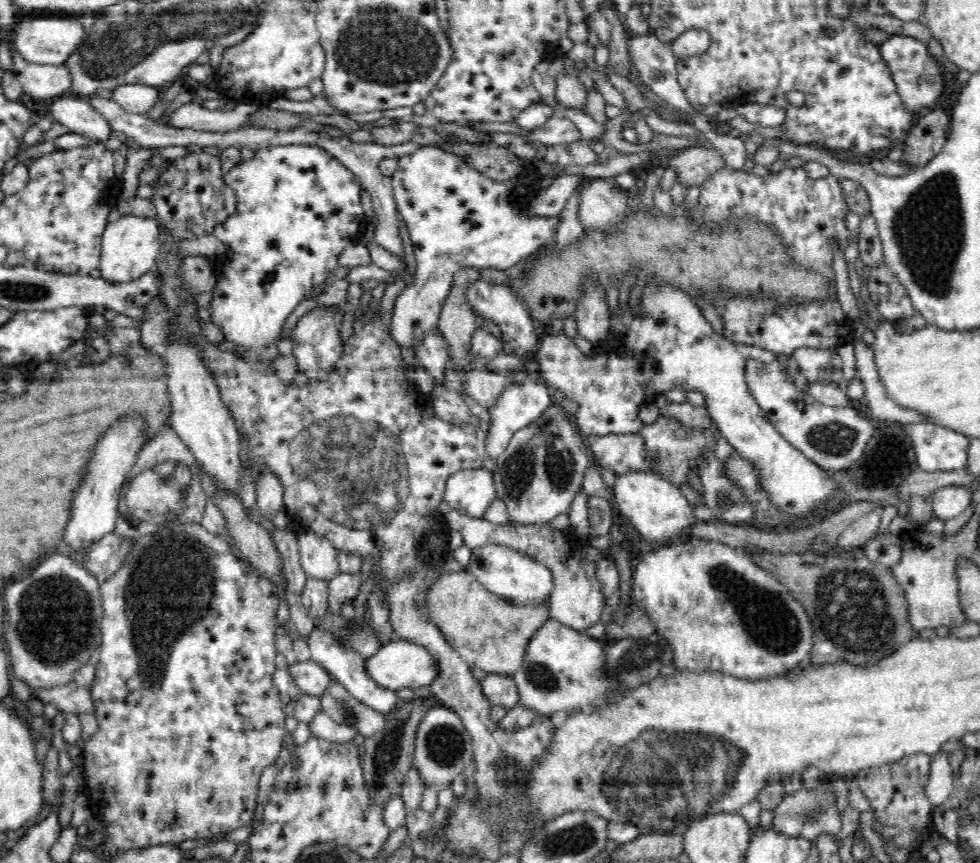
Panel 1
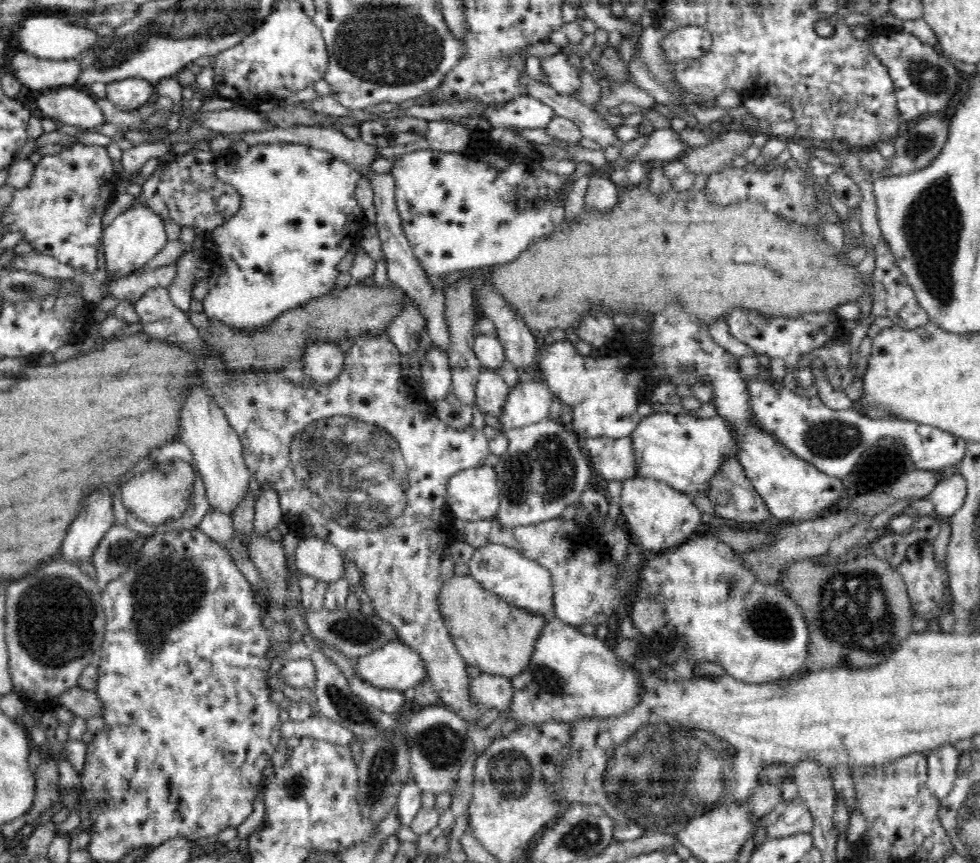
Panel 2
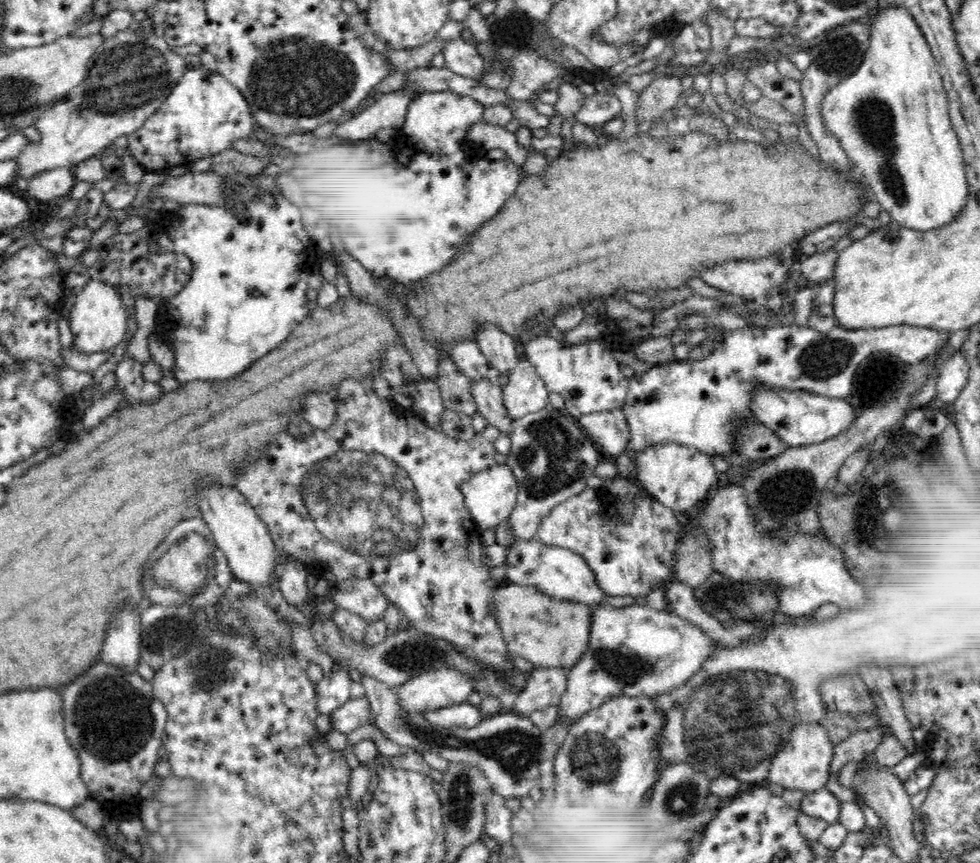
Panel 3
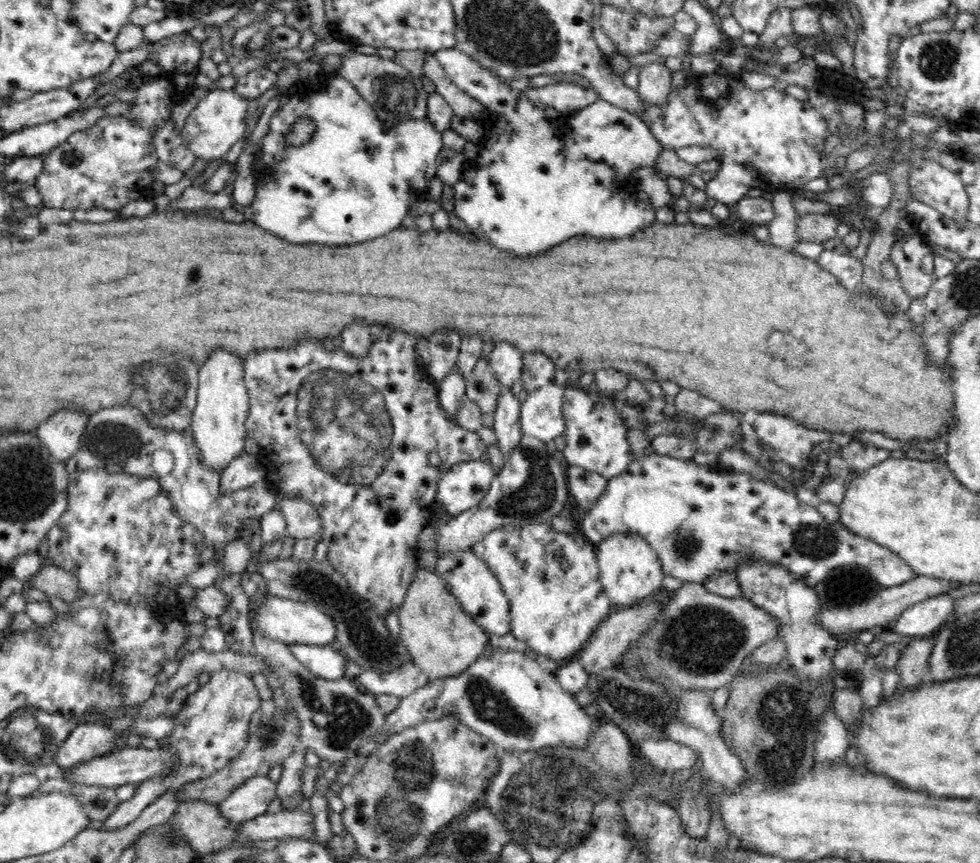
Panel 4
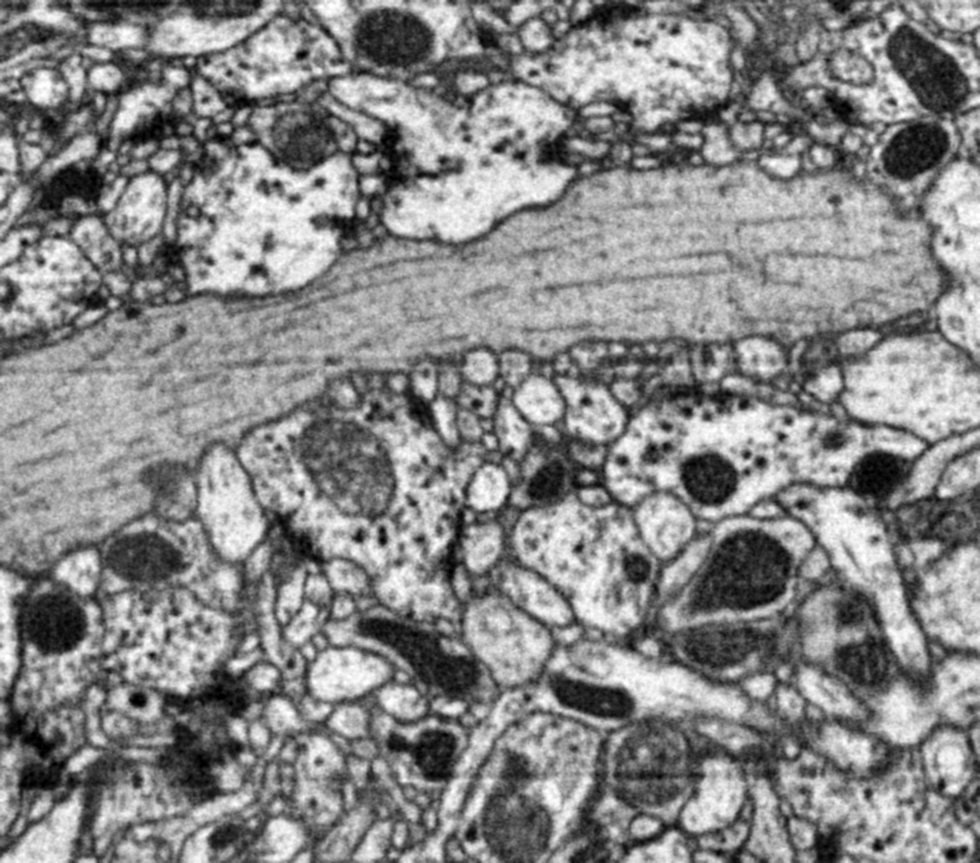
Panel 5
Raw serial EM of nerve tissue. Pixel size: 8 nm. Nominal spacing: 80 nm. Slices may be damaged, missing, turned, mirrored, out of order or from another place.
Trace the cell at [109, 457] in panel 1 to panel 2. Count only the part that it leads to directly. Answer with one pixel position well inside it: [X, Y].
[97, 518]

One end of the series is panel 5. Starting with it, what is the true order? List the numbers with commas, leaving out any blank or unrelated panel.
5, 4, 3, 2, 1

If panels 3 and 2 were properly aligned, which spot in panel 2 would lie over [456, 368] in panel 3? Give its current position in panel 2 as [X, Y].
[472, 362]

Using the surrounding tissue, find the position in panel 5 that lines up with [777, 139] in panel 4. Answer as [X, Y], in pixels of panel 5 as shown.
[677, 67]

